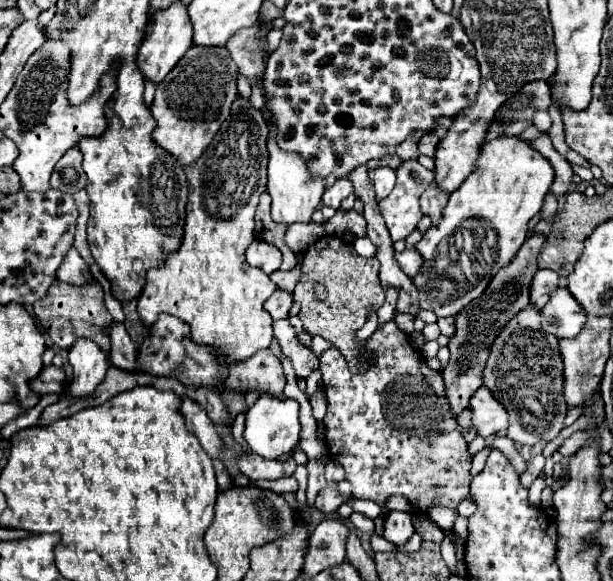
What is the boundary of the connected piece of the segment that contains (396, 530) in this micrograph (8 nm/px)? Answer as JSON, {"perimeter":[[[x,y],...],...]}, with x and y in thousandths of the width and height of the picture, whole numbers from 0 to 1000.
{"perimeter":[[[641,880],[641,883],[635,883],[635,890],[628,890],[625,924],[631,931],[638,931],[644,938],[661,938],[674,917],[677,917],[677,907],[674,907],[674,893],[667,883]]]}

